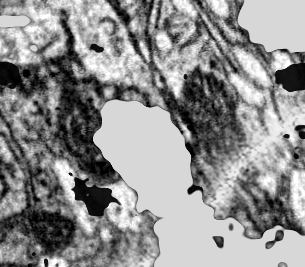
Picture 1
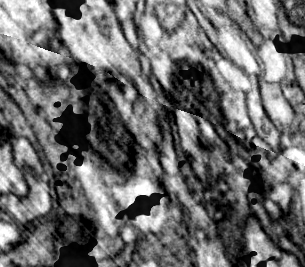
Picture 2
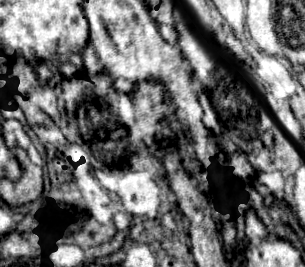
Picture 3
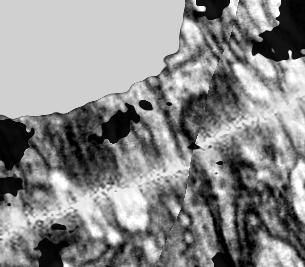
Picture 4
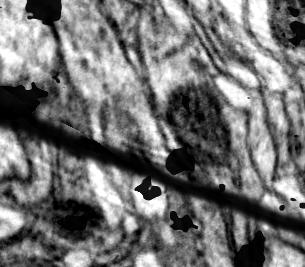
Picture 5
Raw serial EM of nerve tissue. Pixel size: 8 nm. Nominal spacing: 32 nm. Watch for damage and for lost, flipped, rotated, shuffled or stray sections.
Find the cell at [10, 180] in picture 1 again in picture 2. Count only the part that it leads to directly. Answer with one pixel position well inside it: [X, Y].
[37, 205]

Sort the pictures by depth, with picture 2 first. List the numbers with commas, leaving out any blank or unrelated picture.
2, 1, 3, 5, 4

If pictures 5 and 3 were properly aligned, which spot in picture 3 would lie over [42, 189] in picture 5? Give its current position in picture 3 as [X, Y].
[31, 188]

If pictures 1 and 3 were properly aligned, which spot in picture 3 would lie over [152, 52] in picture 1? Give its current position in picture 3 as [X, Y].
[177, 32]

